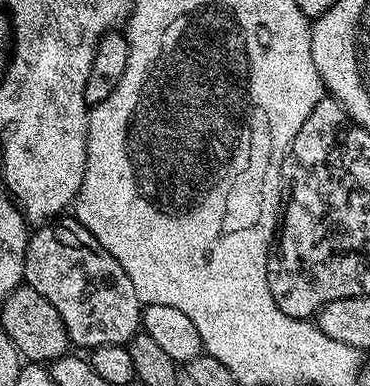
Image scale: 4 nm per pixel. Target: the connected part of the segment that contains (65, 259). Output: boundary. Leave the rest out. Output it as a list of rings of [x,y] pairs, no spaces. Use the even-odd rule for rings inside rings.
[[[59,218],[36,227],[30,233],[25,250],[25,266],[23,279],[26,287],[37,290],[41,298],[49,298],[53,302],[53,310],[61,314],[61,322],[65,322],[68,341],[79,348],[94,350],[106,344],[128,345],[135,333],[141,328],[141,305],[137,298],[137,290],[133,290],[133,282],[129,282],[129,274],[121,270],[117,258],[93,238],[93,234],[85,226],[81,226],[74,218]]]

